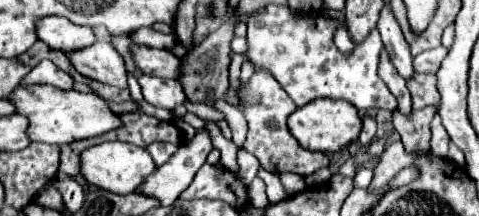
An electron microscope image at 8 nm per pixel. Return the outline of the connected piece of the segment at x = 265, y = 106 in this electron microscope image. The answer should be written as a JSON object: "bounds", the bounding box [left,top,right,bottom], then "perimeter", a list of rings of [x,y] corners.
{"bounds":[240,71,330,177],"perimeter":[[[256,71],[250,79],[250,85],[240,87],[240,99],[242,99],[240,109],[244,111],[248,127],[250,127],[244,149],[250,151],[252,155],[256,155],[260,165],[266,171],[272,171],[272,173],[292,171],[292,173],[306,177],[306,175],[330,165],[330,159],[326,153],[308,151],[302,145],[298,145],[298,141],[290,135],[286,121],[294,113],[294,109],[298,109],[298,107],[286,95],[286,91],[278,85],[278,81],[272,79],[272,75],[268,71]]]}

